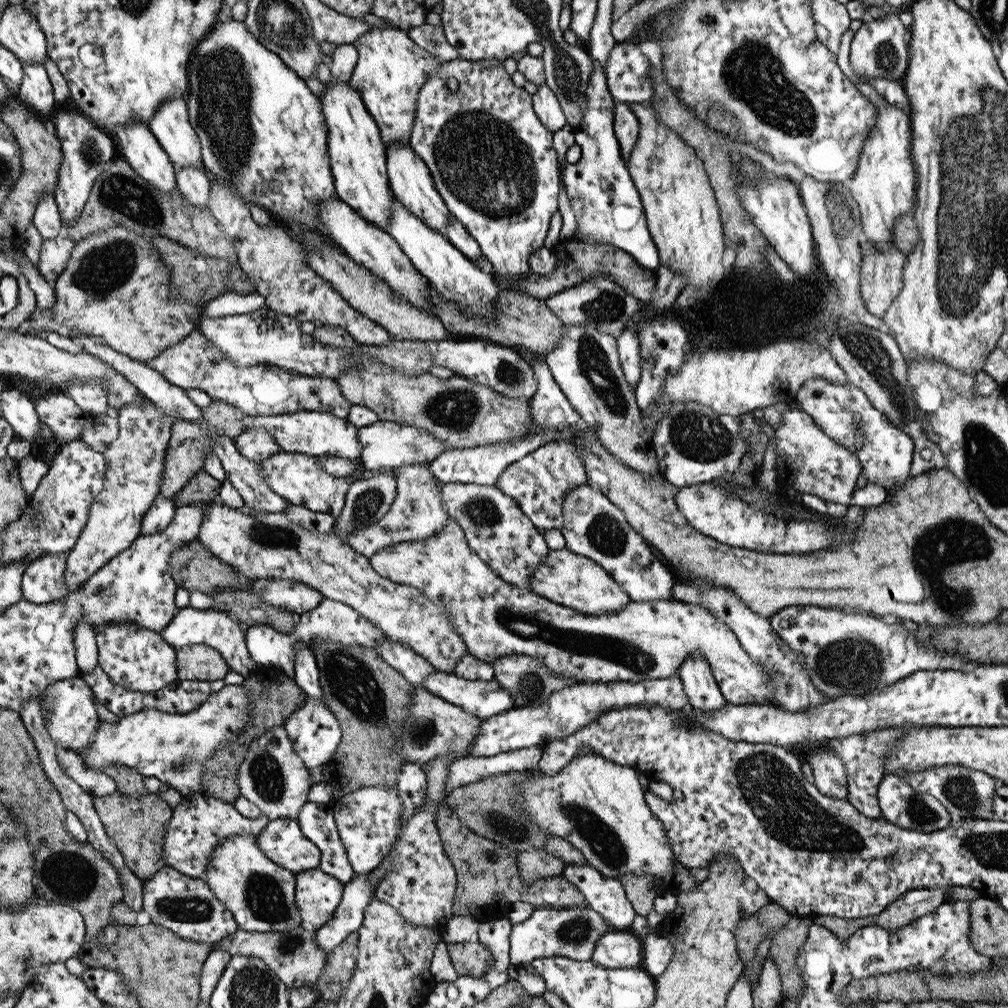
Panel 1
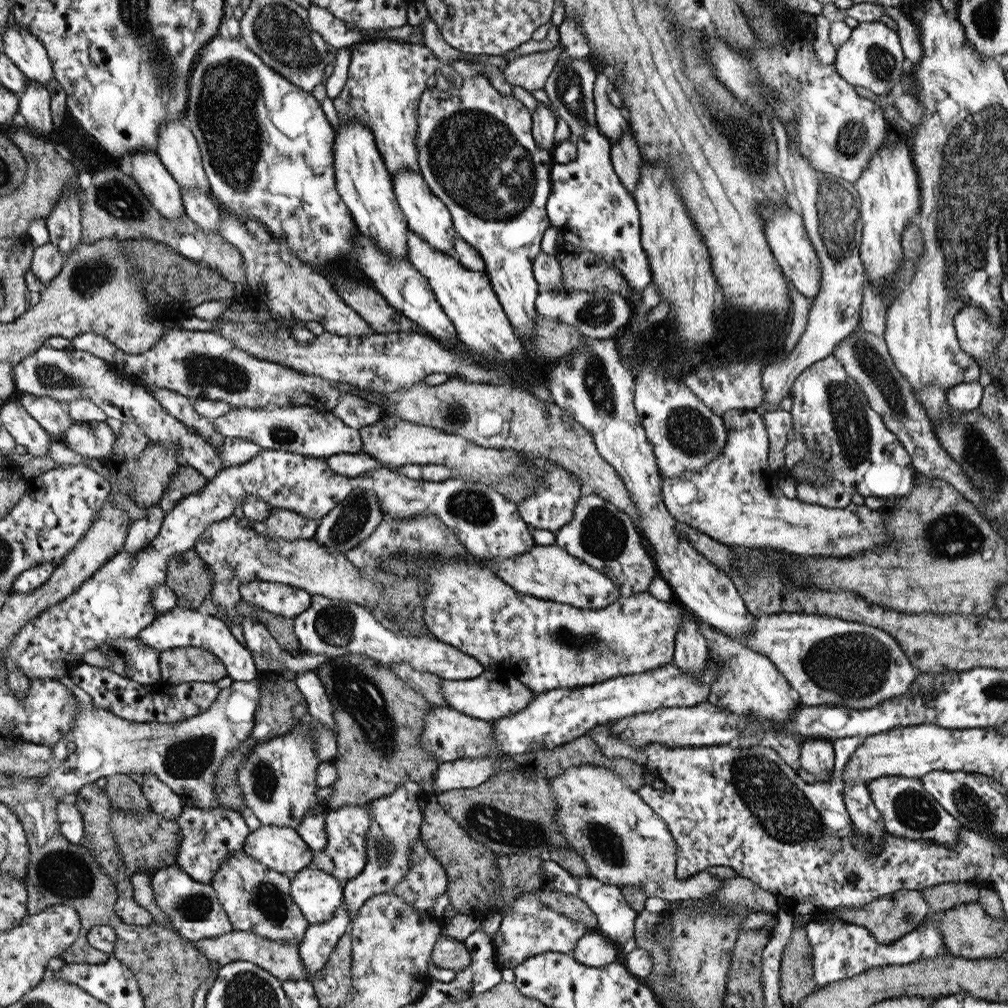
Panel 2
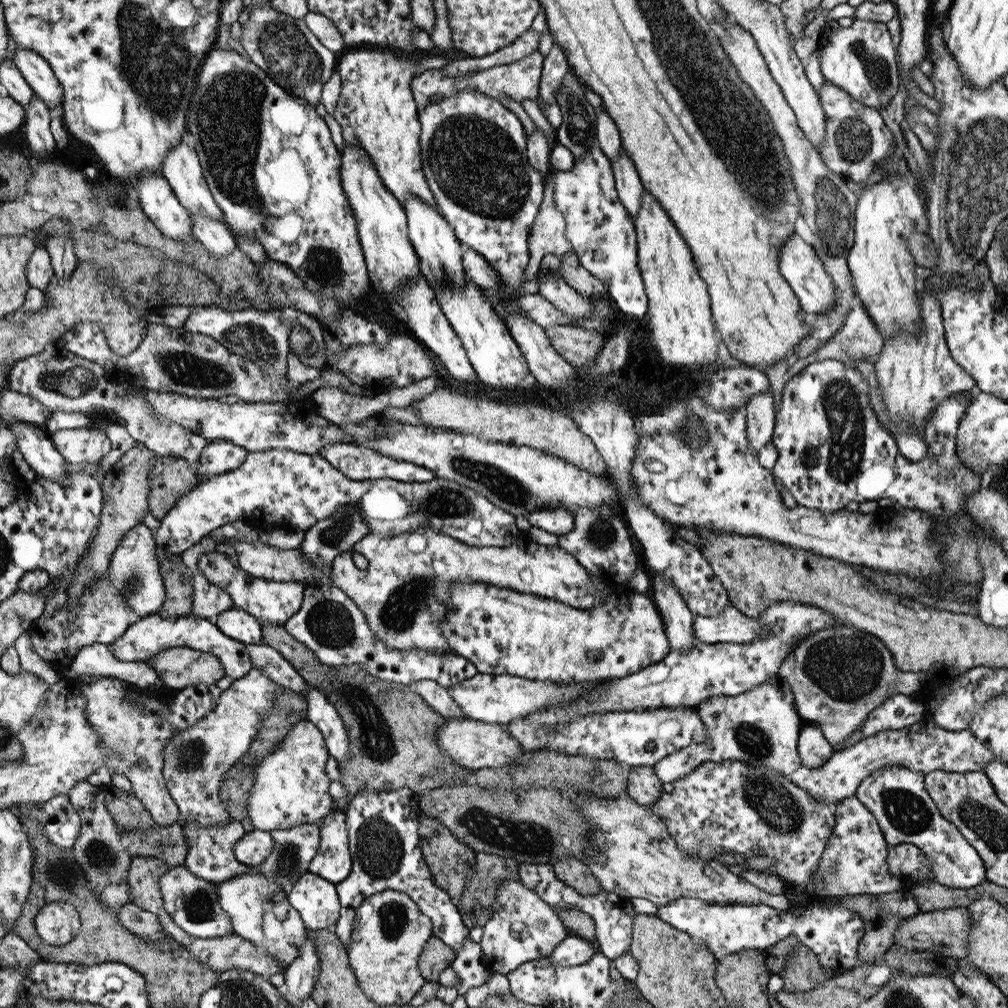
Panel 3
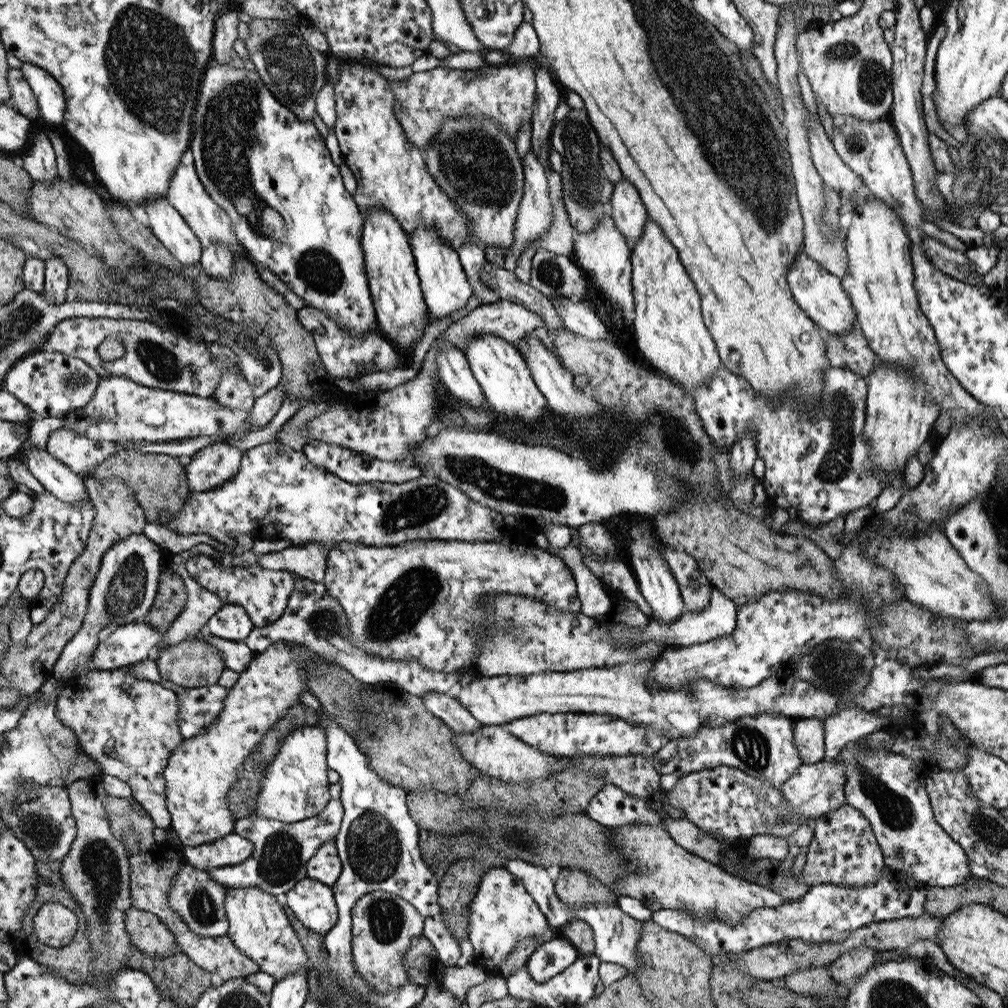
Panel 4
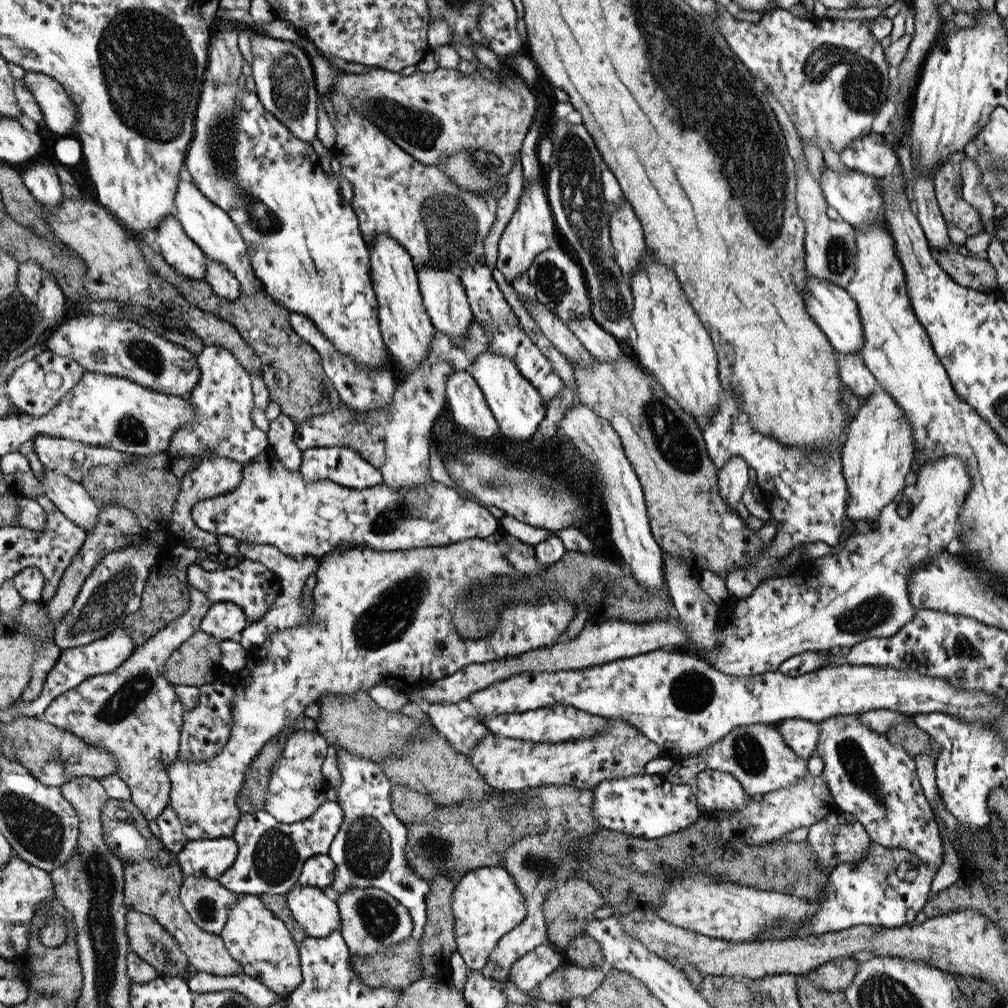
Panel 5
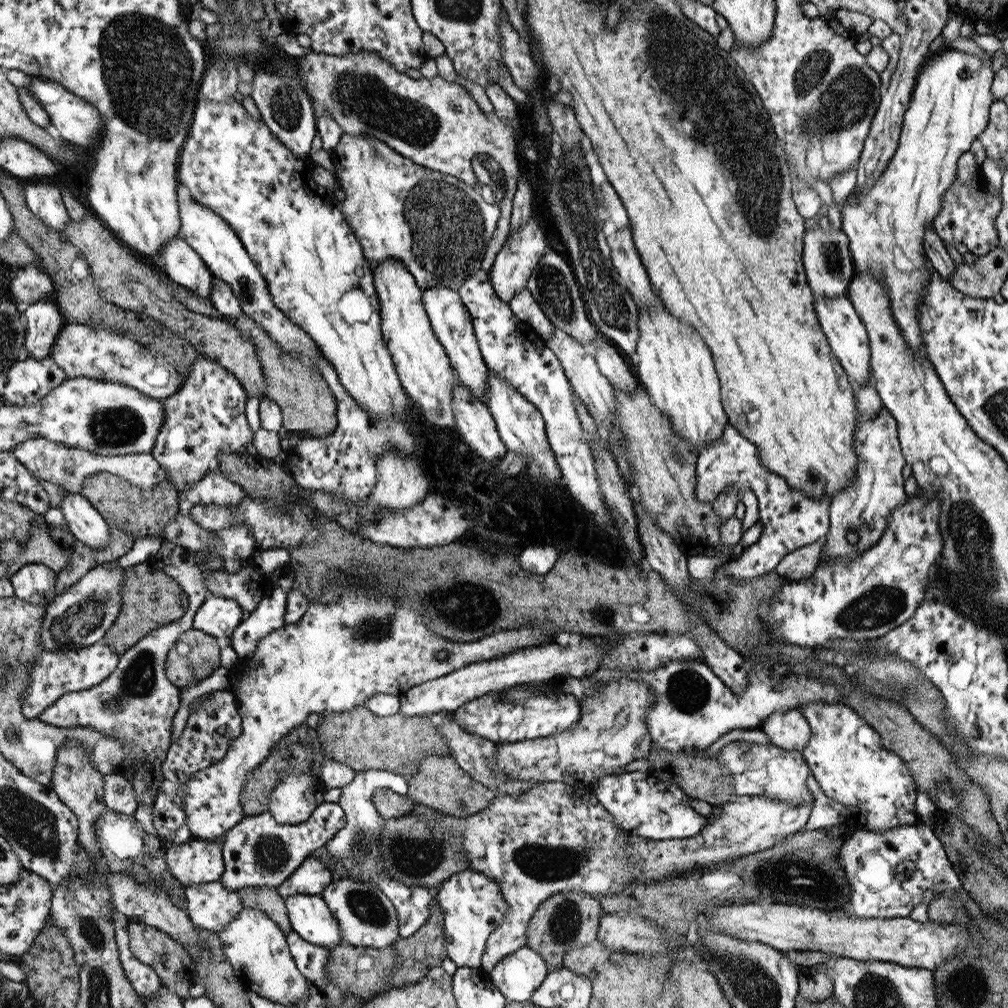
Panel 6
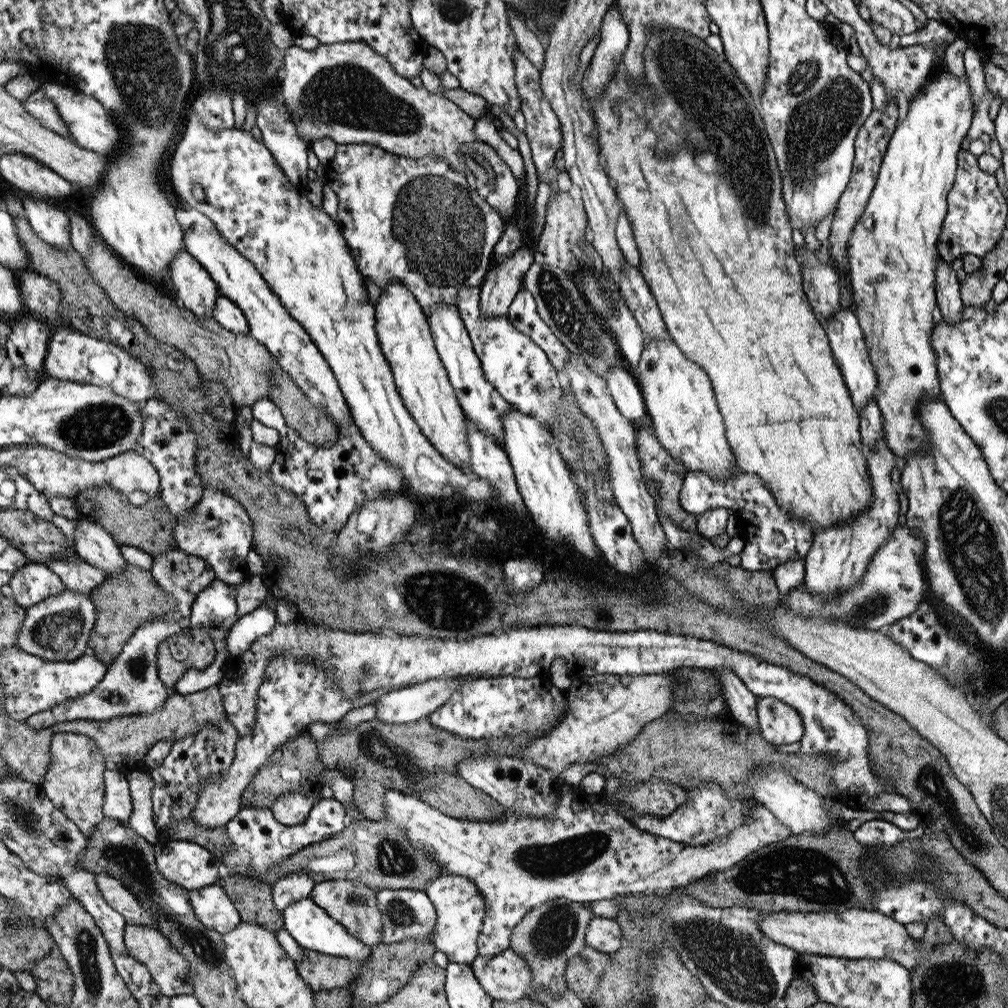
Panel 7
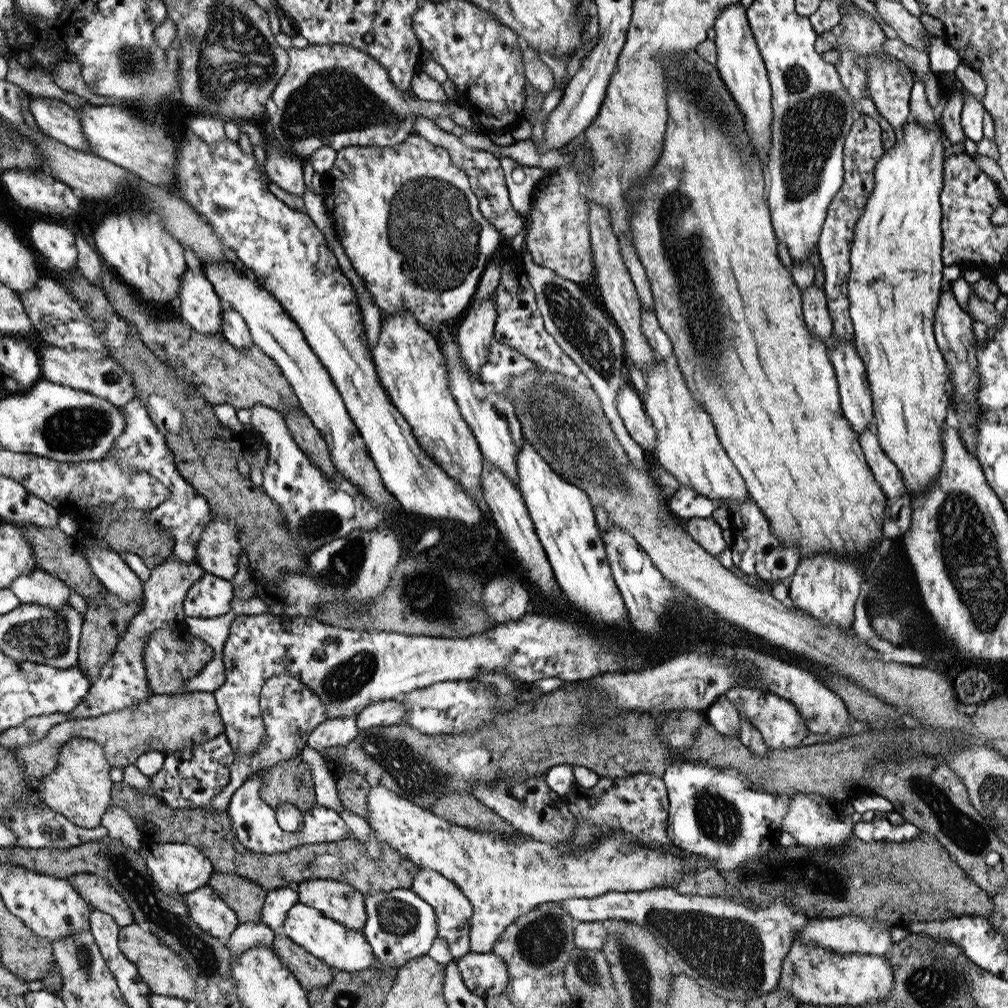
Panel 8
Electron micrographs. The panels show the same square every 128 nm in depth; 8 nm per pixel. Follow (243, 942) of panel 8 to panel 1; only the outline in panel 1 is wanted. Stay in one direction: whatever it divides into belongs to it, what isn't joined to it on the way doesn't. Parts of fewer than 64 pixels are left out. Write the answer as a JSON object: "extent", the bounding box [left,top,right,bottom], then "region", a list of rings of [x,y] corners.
{"extent":[296,869,345,929],"region":[[[319,869],[296,874],[296,904],[301,922],[312,929],[334,918],[344,897],[345,884]]]}

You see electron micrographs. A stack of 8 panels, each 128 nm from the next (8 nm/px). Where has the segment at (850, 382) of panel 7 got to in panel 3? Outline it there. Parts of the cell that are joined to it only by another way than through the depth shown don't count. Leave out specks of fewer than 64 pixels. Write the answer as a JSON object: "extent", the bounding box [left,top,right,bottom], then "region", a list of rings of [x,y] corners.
{"extent":[780,235,836,313],"region":[[[800,235],[788,237],[780,247],[780,274],[788,280],[796,297],[800,301],[800,309],[805,313],[826,313],[836,305],[836,286],[824,268],[823,260],[817,255],[814,247],[806,243]]]}

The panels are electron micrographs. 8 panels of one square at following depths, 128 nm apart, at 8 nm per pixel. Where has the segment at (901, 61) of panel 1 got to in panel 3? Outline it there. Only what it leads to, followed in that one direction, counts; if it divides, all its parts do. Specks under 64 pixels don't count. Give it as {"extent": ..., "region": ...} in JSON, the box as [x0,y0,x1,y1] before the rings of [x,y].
{"extent":[818,18,898,109],"region":[[[854,18],[854,23],[847,28],[840,28],[838,32],[831,32],[818,42],[820,54],[820,69],[826,81],[832,81],[844,91],[850,93],[854,99],[862,101],[864,105],[875,109],[887,107],[898,92],[898,65],[896,53],[892,45],[891,36],[885,23],[860,21]]]}

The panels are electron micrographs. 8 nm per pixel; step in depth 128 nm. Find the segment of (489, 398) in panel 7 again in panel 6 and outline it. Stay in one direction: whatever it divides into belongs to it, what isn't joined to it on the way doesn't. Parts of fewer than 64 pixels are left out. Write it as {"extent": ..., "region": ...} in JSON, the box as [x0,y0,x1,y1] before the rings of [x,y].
{"extent":[422,287,489,406],"region":[[[428,287],[422,291],[423,305],[426,309],[436,338],[447,351],[451,367],[456,372],[456,381],[464,384],[483,404],[487,406],[487,379],[489,369],[482,359],[479,344],[474,334],[472,319],[466,305],[460,301],[457,291],[446,287]]]}

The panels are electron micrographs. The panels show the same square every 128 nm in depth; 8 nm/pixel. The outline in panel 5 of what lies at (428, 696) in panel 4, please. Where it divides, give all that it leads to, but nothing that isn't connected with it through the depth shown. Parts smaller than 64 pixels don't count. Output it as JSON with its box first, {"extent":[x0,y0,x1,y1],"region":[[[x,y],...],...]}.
{"extent":[424,703,488,758],"region":[[[426,703],[424,711],[438,732],[452,743],[452,747],[468,758],[472,747],[488,733],[488,727],[480,719],[466,716],[458,703]]]}

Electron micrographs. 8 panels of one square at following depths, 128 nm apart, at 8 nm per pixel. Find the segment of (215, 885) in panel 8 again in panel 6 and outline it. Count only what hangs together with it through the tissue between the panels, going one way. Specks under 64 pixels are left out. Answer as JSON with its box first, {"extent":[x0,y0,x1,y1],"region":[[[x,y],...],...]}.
{"extent":[236,887,292,935],"region":[[[272,887],[240,888],[236,890],[243,900],[244,908],[262,910],[270,919],[278,922],[278,926],[287,935],[292,932],[285,899]]]}

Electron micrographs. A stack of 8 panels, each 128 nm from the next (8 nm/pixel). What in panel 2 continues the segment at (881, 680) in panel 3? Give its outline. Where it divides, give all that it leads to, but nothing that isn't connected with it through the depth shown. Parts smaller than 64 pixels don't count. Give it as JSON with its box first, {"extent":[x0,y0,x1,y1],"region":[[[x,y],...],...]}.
{"extent":[738,611,918,709],"region":[[[802,611],[760,615],[754,626],[748,639],[738,641],[770,658],[788,679],[801,706],[826,704],[868,709],[905,693],[916,680],[918,670],[898,641],[875,626]]]}

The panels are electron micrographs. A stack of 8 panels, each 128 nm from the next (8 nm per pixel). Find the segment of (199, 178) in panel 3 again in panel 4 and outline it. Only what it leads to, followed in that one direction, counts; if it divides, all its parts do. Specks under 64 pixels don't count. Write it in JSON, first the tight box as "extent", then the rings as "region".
{"extent":[167,150,243,258],"region":[[[186,150],[182,154],[181,162],[178,164],[176,171],[174,171],[173,180],[170,181],[167,198],[170,204],[174,205],[178,212],[182,213],[182,217],[186,218],[186,222],[192,227],[202,244],[206,242],[224,243],[224,245],[228,245],[228,249],[232,251],[234,258],[243,256],[241,254],[243,246],[238,242],[237,234],[233,230],[232,219],[206,192],[202,181],[198,178],[198,173],[196,173],[196,165],[194,165],[193,152],[191,150]]]}

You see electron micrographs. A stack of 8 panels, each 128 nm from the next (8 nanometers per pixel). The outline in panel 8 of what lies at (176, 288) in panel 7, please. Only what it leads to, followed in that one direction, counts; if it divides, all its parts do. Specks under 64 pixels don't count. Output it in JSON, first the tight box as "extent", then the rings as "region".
{"extent":[180,266,222,335],"region":[[[202,266],[186,269],[182,275],[180,316],[190,326],[205,335],[222,333],[220,296],[209,281]]]}

